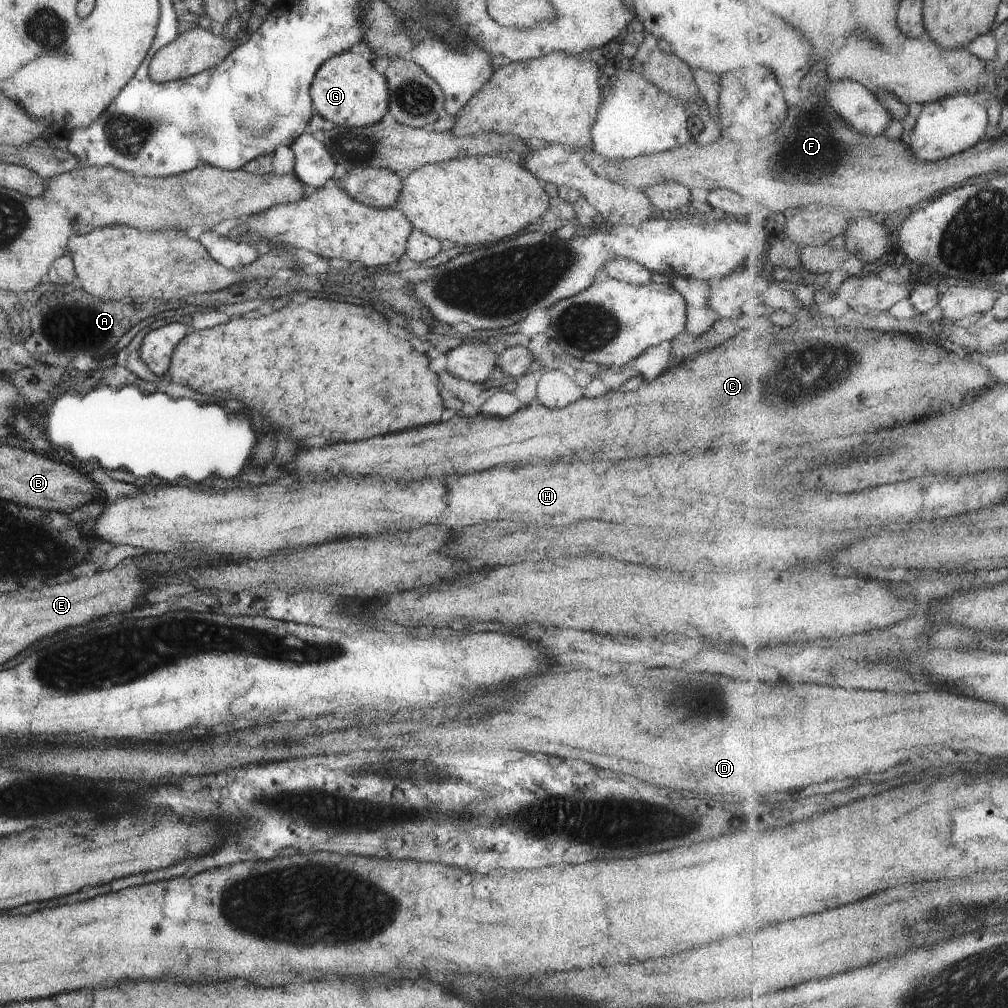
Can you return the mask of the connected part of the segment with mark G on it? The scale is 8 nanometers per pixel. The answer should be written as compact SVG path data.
M343 51L325 60L315 72L310 87L314 111L327 125L360 128L380 122L388 115L388 91L384 77L375 71L372 61L359 54Z

